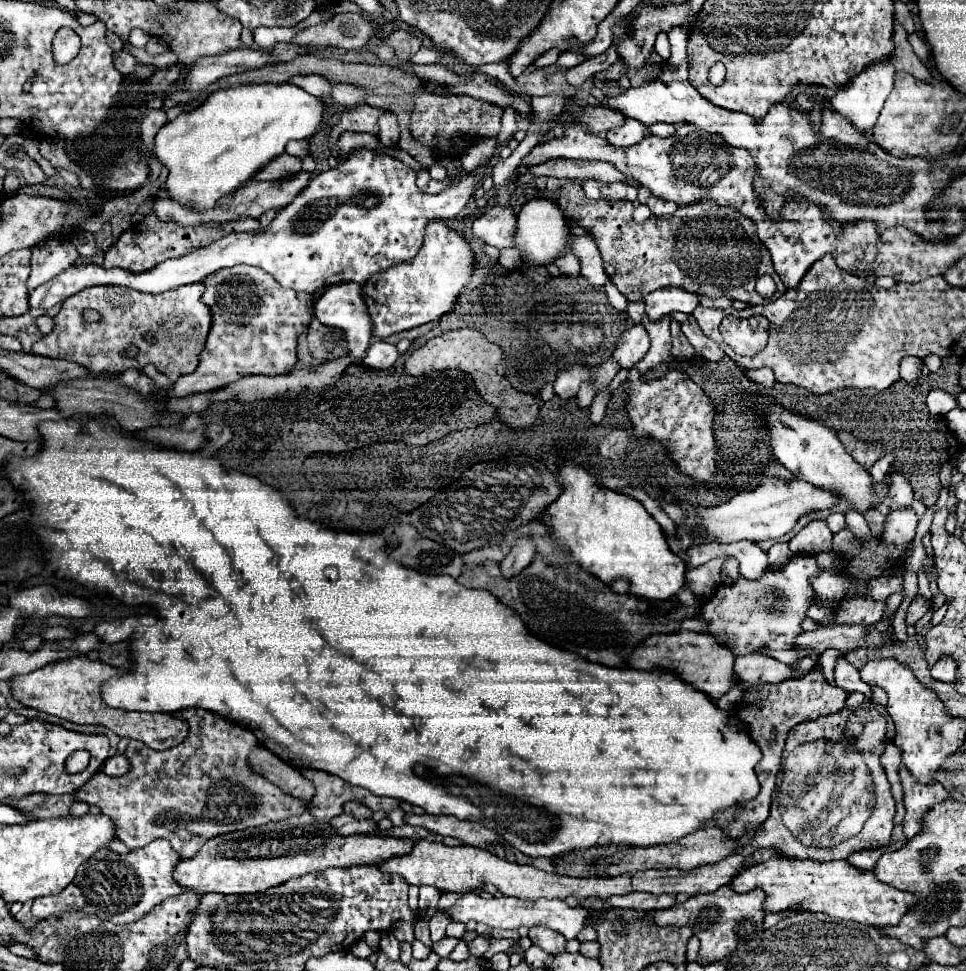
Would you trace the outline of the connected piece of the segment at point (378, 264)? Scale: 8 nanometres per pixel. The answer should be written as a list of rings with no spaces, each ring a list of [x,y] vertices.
[[[361,147],[349,153],[337,167],[313,177],[309,185],[275,215],[267,229],[225,235],[209,247],[167,259],[143,273],[123,271],[121,267],[105,269],[95,263],[73,265],[55,279],[35,287],[29,295],[29,307],[51,309],[77,291],[95,285],[123,285],[157,295],[187,283],[197,283],[213,271],[239,263],[257,265],[271,273],[281,287],[305,293],[315,293],[343,281],[365,283],[369,277],[409,261],[423,245],[425,227],[433,221],[441,221],[441,217],[455,217],[467,205],[477,185],[469,175],[467,181],[439,195],[429,195],[419,191],[415,177],[417,173],[395,157]]]

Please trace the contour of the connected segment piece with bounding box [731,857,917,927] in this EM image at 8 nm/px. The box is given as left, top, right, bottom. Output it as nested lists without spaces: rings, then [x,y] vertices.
[[[777,857],[765,863],[751,865],[739,871],[731,879],[731,889],[737,893],[745,893],[755,887],[761,887],[767,893],[769,913],[783,911],[799,903],[803,911],[827,913],[837,919],[869,923],[873,927],[887,927],[887,925],[899,923],[905,909],[917,901],[911,893],[893,889],[889,885],[883,885],[881,881],[875,881],[873,871],[859,871],[851,867],[847,861],[819,863],[819,861]]]

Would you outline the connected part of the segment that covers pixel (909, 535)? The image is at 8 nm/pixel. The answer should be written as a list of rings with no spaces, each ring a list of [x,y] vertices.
[[[909,507],[897,509],[885,517],[883,533],[879,539],[885,541],[887,545],[907,545],[913,541],[915,529],[917,529],[917,515]]]

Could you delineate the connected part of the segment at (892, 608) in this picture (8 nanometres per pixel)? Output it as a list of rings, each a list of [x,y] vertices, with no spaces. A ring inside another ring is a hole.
[[[893,593],[891,597],[887,597],[887,601],[885,601],[885,609],[883,609],[883,619],[885,617],[891,617],[895,611],[897,611],[897,607],[901,605],[901,593]]]

